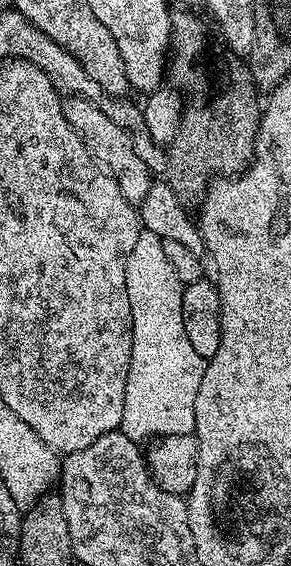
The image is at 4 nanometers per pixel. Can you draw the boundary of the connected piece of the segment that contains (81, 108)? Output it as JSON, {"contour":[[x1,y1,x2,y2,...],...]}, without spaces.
{"contour":[[68,95,63,100,65,118,69,126,73,126,81,142,85,142,88,154,103,171,115,179,123,197,130,204,137,206,145,198,145,194,149,194,153,173,145,166,145,162,141,162,141,158,137,158,135,141,131,139,129,133,121,126,117,126,117,122,113,122,110,115,106,111,102,112,103,110,100,105,86,100,84,96]]}

